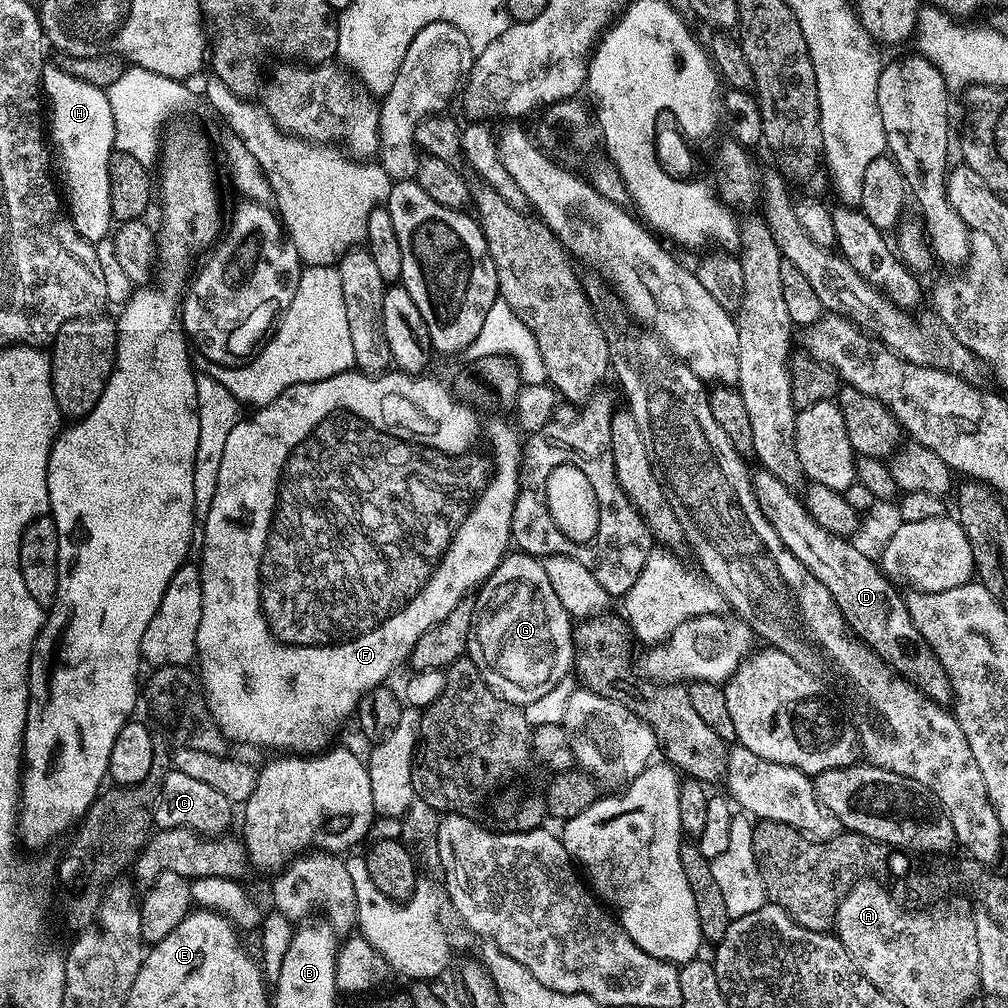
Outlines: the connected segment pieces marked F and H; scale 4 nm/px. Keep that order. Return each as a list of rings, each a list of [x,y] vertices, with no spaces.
[[[353,370],[353,371],[351,371],[351,372],[343,372],[343,373],[342,373],[342,374],[338,374],[338,375],[337,375],[337,376],[331,376],[331,377],[330,377],[330,378],[326,378],[326,379],[325,379],[325,380],[319,380],[319,381],[318,381],[318,382],[306,382],[306,383],[305,383],[305,384],[295,384],[295,385],[294,385],[294,386],[290,386],[290,387],[289,387],[289,388],[287,388],[287,390],[285,390],[285,391],[284,391],[284,392],[283,392],[283,393],[282,393],[282,394],[278,394],[278,398],[274,398],[274,402],[270,402],[270,403],[269,403],[269,404],[265,404],[265,405],[263,405],[263,406],[260,406],[260,407],[257,407],[257,408],[256,408],[256,409],[255,409],[255,411],[253,411],[253,412],[256,412],[256,413],[254,413],[254,414],[253,414],[253,416],[252,416],[252,417],[250,417],[250,418],[249,418],[249,420],[248,420],[248,417],[247,417],[247,419],[244,419],[244,418],[242,418],[242,419],[241,419],[241,420],[239,420],[239,422],[238,422],[238,423],[237,423],[237,424],[236,424],[236,425],[235,425],[235,426],[234,426],[234,430],[230,430],[230,434],[226,434],[226,451],[224,451],[224,452],[223,452],[223,454],[222,454],[222,466],[221,466],[221,467],[220,467],[220,468],[219,468],[219,469],[218,469],[218,490],[214,490],[214,502],[213,502],[213,503],[212,503],[212,505],[211,505],[211,506],[210,506],[210,514],[206,514],[206,515],[205,515],[205,516],[204,516],[204,517],[202,517],[202,532],[203,532],[203,528],[204,528],[204,549],[202,549],[202,550],[201,550],[201,552],[200,552],[200,560],[199,560],[199,559],[198,559],[198,567],[199,567],[199,569],[200,569],[200,577],[201,577],[201,578],[202,578],[202,622],[198,622],[198,638],[197,638],[197,639],[196,639],[196,660],[197,660],[197,661],[198,661],[198,665],[199,665],[199,664],[200,664],[200,668],[199,668],[199,667],[198,667],[198,679],[199,679],[199,681],[200,681],[200,683],[201,683],[201,685],[202,685],[202,687],[203,687],[203,689],[204,689],[204,699],[205,699],[205,700],[207,700],[207,702],[208,702],[208,709],[209,709],[209,710],[211,710],[211,712],[212,712],[212,716],[213,716],[213,717],[214,717],[214,718],[215,718],[215,720],[216,720],[216,725],[217,725],[217,726],[218,726],[218,727],[220,727],[220,729],[221,729],[221,730],[223,730],[223,731],[224,731],[224,735],[225,735],[225,737],[227,737],[227,739],[228,739],[228,740],[229,740],[229,741],[232,741],[232,742],[235,742],[235,740],[241,740],[241,742],[242,742],[242,743],[244,743],[244,744],[257,744],[257,746],[258,746],[258,747],[260,747],[260,748],[281,748],[281,750],[282,750],[282,751],[281,751],[281,753],[284,753],[284,754],[320,754],[320,753],[322,753],[322,752],[324,752],[324,751],[325,751],[325,749],[327,749],[327,748],[328,748],[328,747],[329,747],[329,745],[331,745],[331,744],[332,744],[332,743],[333,743],[333,741],[332,741],[332,742],[331,742],[331,740],[332,740],[332,739],[334,739],[334,738],[335,738],[335,736],[336,736],[336,731],[338,731],[338,730],[339,730],[339,728],[340,728],[340,727],[342,727],[342,726],[343,726],[343,724],[344,724],[344,723],[346,723],[346,722],[347,722],[347,720],[348,720],[348,719],[350,719],[350,718],[351,718],[351,716],[352,716],[352,719],[353,719],[353,716],[354,716],[354,713],[355,713],[355,712],[356,712],[356,711],[357,711],[357,708],[358,708],[358,705],[359,705],[359,702],[360,702],[360,699],[361,699],[361,698],[363,698],[363,696],[364,696],[364,695],[365,695],[365,694],[366,694],[366,693],[367,693],[367,692],[372,692],[372,691],[374,691],[374,690],[375,690],[375,688],[378,688],[378,687],[381,687],[381,685],[383,685],[383,684],[384,684],[384,683],[385,683],[385,681],[387,681],[387,680],[384,680],[384,679],[386,679],[386,678],[387,678],[387,676],[388,676],[388,675],[390,675],[390,674],[391,674],[391,672],[392,672],[392,671],[394,671],[394,670],[395,670],[395,668],[396,668],[396,667],[398,667],[398,666],[399,666],[399,664],[400,664],[400,663],[402,663],[402,662],[403,662],[403,660],[404,660],[404,663],[405,663],[405,661],[407,661],[407,660],[408,660],[408,659],[409,659],[409,657],[411,657],[411,654],[412,654],[412,651],[413,651],[413,650],[414,650],[414,646],[415,646],[415,645],[416,645],[416,643],[417,643],[417,642],[418,642],[418,638],[422,638],[422,634],[426,634],[426,630],[430,630],[430,626],[434,626],[434,625],[435,625],[435,624],[437,624],[437,623],[438,623],[438,622],[442,622],[442,621],[443,621],[443,620],[444,620],[444,619],[445,619],[445,618],[446,618],[446,614],[450,614],[450,610],[454,610],[454,606],[458,606],[458,602],[459,602],[459,601],[460,601],[460,600],[462,600],[462,599],[465,599],[465,597],[467,597],[467,596],[468,596],[468,595],[469,595],[469,593],[471,593],[471,592],[472,592],[472,591],[473,591],[473,589],[475,589],[475,588],[476,588],[476,587],[477,587],[477,586],[479,586],[479,585],[481,585],[481,584],[483,584],[483,583],[484,583],[484,581],[485,581],[485,580],[487,580],[487,579],[488,579],[488,575],[490,575],[490,574],[491,574],[491,572],[493,572],[493,570],[494,570],[494,569],[496,569],[496,567],[498,567],[498,566],[499,566],[499,564],[500,564],[500,561],[501,561],[501,560],[503,560],[503,559],[504,559],[504,557],[505,557],[505,555],[506,555],[506,553],[507,553],[507,552],[508,552],[508,551],[509,551],[509,548],[510,548],[510,541],[511,541],[511,540],[512,540],[512,515],[513,515],[513,514],[514,514],[514,506],[515,506],[515,505],[516,505],[516,495],[517,495],[517,494],[518,494],[518,490],[519,490],[519,489],[520,489],[520,461],[521,461],[521,459],[522,459],[522,444],[521,444],[521,441],[520,441],[520,440],[519,440],[519,439],[518,439],[518,440],[517,440],[517,441],[516,441],[516,436],[515,436],[515,434],[514,434],[514,433],[512,433],[512,428],[513,428],[513,425],[512,425],[512,424],[511,424],[511,423],[509,423],[509,424],[510,424],[510,425],[508,425],[508,424],[492,424],[492,425],[488,425],[488,424],[483,424],[483,422],[482,422],[482,421],[480,421],[480,420],[479,420],[479,418],[480,418],[480,419],[481,419],[481,417],[480,417],[480,416],[479,416],[479,415],[478,415],[478,414],[477,414],[477,411],[476,411],[476,410],[475,410],[475,409],[472,409],[472,408],[470,408],[470,407],[468,407],[468,405],[467,405],[467,404],[465,404],[465,403],[463,403],[463,402],[461,402],[461,401],[459,401],[459,400],[457,400],[457,399],[456,399],[456,397],[455,397],[455,395],[453,395],[453,393],[452,393],[452,392],[451,392],[451,391],[450,391],[450,388],[449,388],[449,385],[448,385],[448,384],[447,384],[447,383],[445,383],[445,384],[439,384],[439,382],[438,382],[438,381],[436,381],[436,380],[431,380],[431,378],[430,378],[430,377],[428,377],[428,374],[409,374],[409,373],[407,373],[407,372],[401,372],[401,371],[399,371],[399,370],[388,370],[388,371],[385,371],[385,372],[384,372],[384,373],[383,373],[383,374],[365,374],[365,373],[364,373],[364,372],[363,372],[363,371],[360,371],[360,370]]]
[[[48,66],[44,70],[42,92],[46,97],[46,104],[52,107],[50,112],[50,144],[54,149],[54,160],[60,163],[59,183],[62,185],[62,196],[66,201],[68,217],[82,238],[92,244],[107,237],[113,231],[114,221],[110,210],[110,158],[116,143],[114,142],[114,114],[110,114],[110,102],[105,89],[90,86],[90,82],[82,82],[82,78],[74,78],[66,74],[58,66]]]

